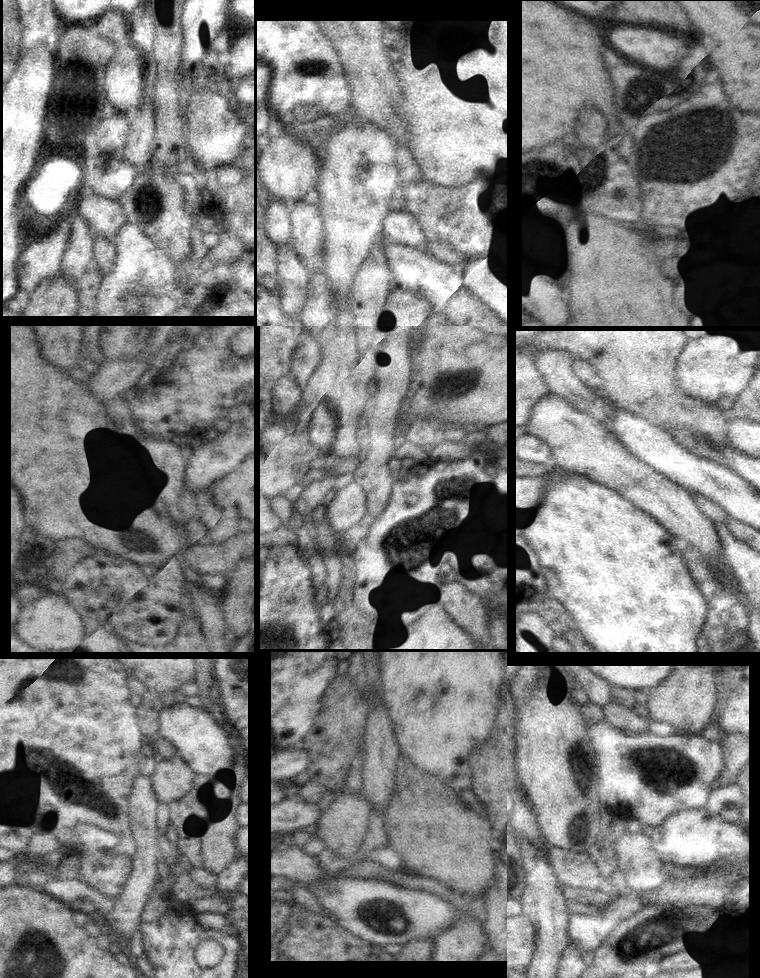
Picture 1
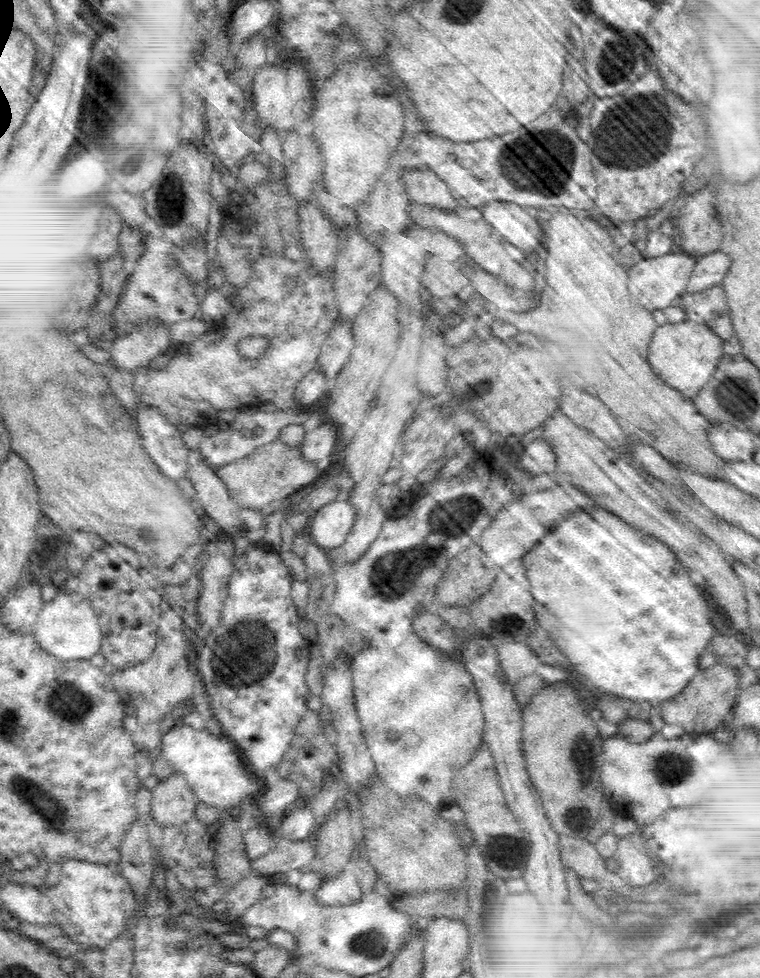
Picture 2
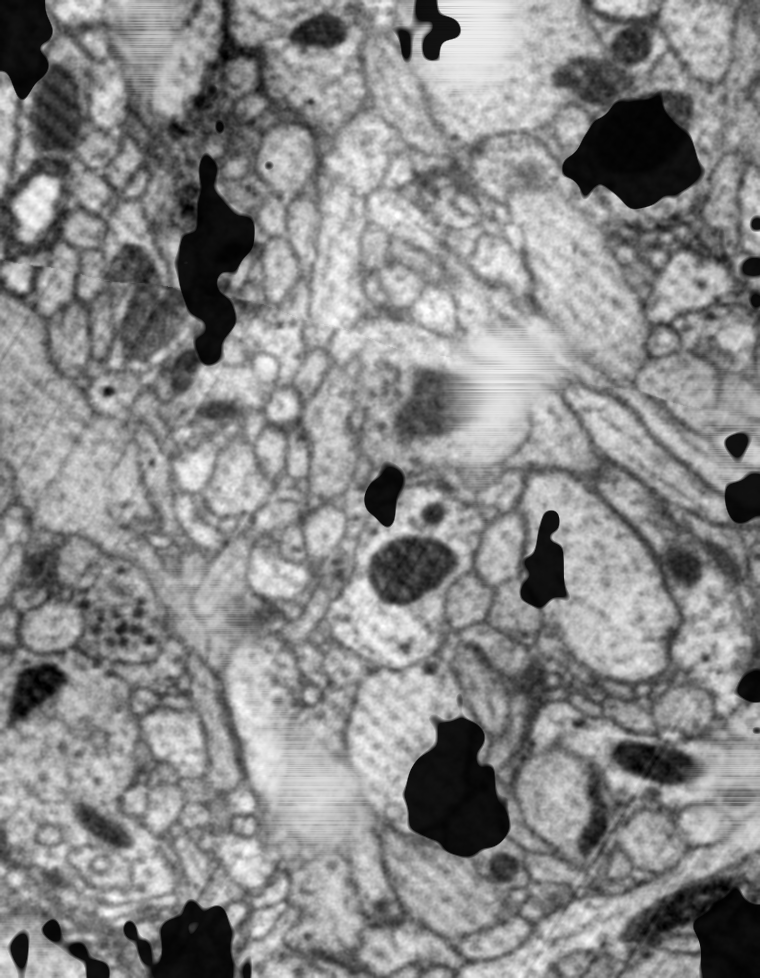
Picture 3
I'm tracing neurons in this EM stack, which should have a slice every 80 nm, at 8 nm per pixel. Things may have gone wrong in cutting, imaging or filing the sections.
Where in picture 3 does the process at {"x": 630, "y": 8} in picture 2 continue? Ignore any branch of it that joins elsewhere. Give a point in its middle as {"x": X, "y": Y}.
{"x": 626, "y": 0}

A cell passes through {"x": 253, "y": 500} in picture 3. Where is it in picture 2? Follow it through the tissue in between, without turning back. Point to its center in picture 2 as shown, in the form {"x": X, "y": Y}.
{"x": 274, "y": 473}

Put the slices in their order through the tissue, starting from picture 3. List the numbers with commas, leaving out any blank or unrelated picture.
3, 1, 2

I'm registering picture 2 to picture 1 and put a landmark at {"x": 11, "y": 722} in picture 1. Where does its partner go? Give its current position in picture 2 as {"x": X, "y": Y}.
{"x": 7, "y": 757}

